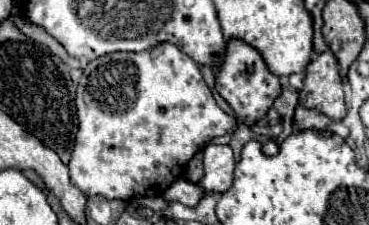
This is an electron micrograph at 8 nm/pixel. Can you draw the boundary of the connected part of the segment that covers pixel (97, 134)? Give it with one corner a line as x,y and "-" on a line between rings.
159,43
141,53
109,53
93,59
83,69
77,85
77,135
69,161
71,183
85,195
101,195
107,199
139,199
157,197
183,175
191,157
211,139
233,133
237,117
225,113
213,99
197,63
181,53
173,43

